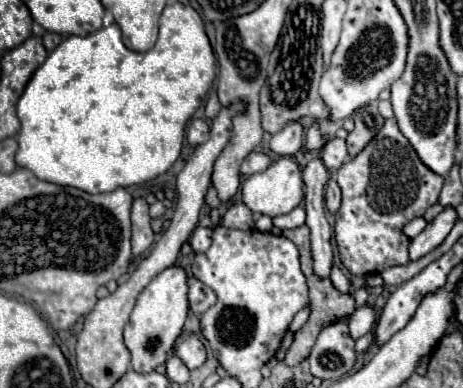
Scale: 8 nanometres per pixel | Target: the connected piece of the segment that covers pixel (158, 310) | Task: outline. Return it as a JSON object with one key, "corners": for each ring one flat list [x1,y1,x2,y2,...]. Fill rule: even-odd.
{"corners":[[169,266,157,274,139,294,129,324,125,326,125,344,131,350,133,370,153,372,157,366,165,364,167,356,175,348,175,340,183,332,183,324,189,312,187,290,187,272,181,266]]}

